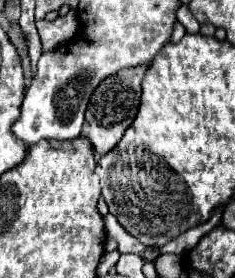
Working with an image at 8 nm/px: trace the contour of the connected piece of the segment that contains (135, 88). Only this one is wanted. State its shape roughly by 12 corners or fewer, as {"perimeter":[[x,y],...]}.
{"perimeter":[[147,63],[105,77],[81,135],[109,153],[133,123]]}

